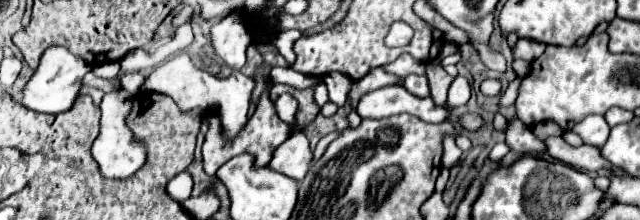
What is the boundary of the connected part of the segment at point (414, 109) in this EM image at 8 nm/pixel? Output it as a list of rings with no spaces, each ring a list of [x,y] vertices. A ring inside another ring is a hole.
[[[392,85],[392,87],[382,87],[376,89],[368,95],[364,95],[358,101],[356,111],[362,117],[370,119],[382,119],[388,115],[398,115],[398,113],[410,113],[410,115],[420,115],[424,121],[438,123],[450,117],[448,109],[436,107],[432,97],[420,99],[408,93],[402,85]]]

